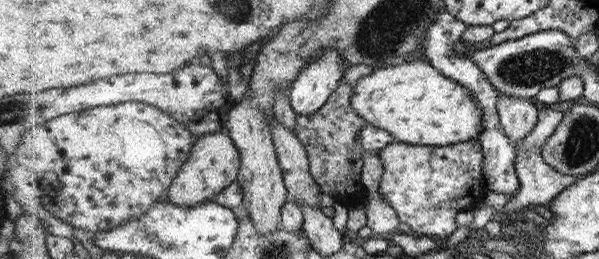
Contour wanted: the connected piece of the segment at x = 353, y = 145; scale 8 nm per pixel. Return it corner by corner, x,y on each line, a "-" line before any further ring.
340,84
334,94
328,98
322,109
314,114
297,114
295,134
303,142
310,160
310,172
324,193
328,193
338,202
350,205
365,205
366,192
360,181
362,169
362,146
359,142
360,131
367,126
367,120
356,114
351,98
355,87

